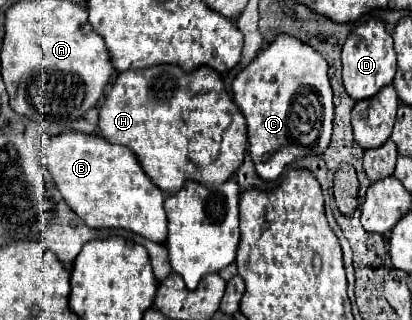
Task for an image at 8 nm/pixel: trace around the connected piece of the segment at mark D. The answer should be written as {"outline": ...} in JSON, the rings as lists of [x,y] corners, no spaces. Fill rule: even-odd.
{"outline":[[[368,20],[360,24],[342,46],[342,80],[352,100],[366,100],[380,88],[388,86],[396,74],[396,54],[392,48],[392,36],[386,32],[382,20]]]}

